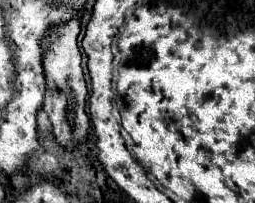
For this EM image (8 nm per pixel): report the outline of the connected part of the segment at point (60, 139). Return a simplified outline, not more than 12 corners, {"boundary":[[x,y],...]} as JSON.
{"boundary":[[79,21],[53,29],[45,47],[55,141],[89,139]]}

